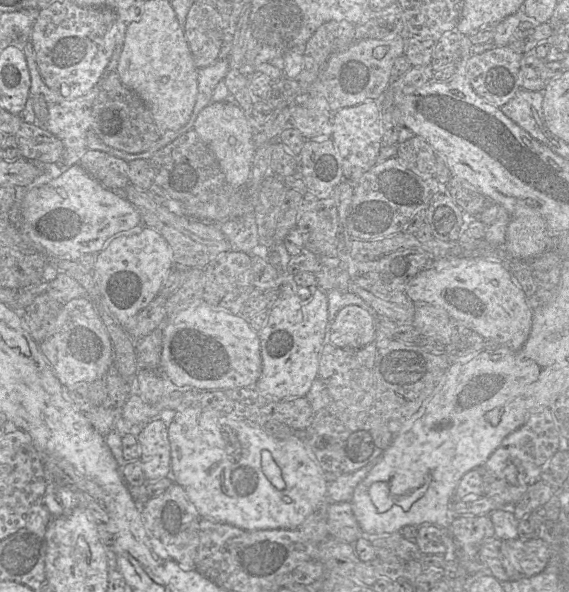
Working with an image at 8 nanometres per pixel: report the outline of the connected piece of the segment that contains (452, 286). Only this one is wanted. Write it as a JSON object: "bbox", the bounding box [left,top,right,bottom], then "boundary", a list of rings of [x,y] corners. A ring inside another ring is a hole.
{"bbox":[405,258,533,351],"boundary":[[[442,258],[430,263],[406,287],[405,294],[415,304],[430,304],[444,309],[451,319],[461,322],[483,339],[496,340],[512,351],[519,351],[527,341],[533,311],[527,304],[521,288],[507,267],[496,260],[483,258]]]}

